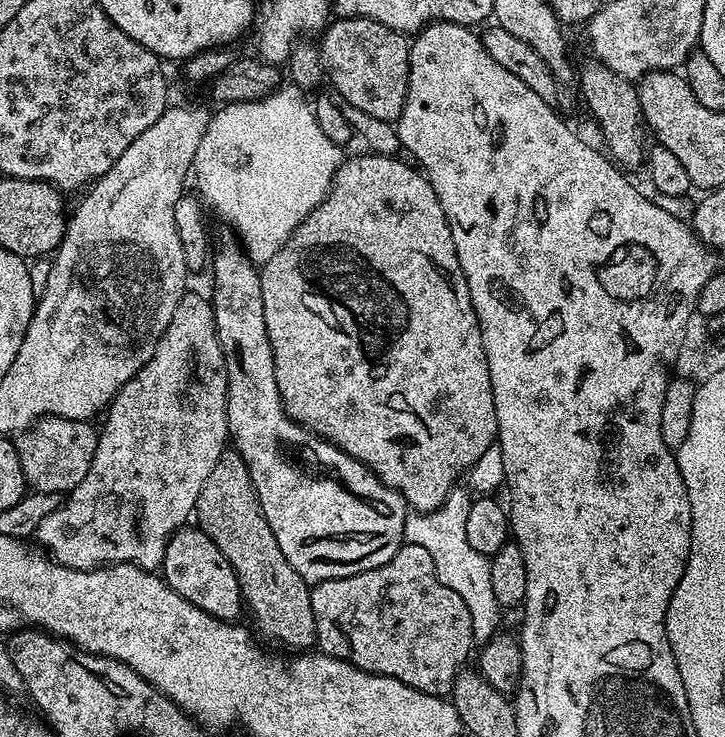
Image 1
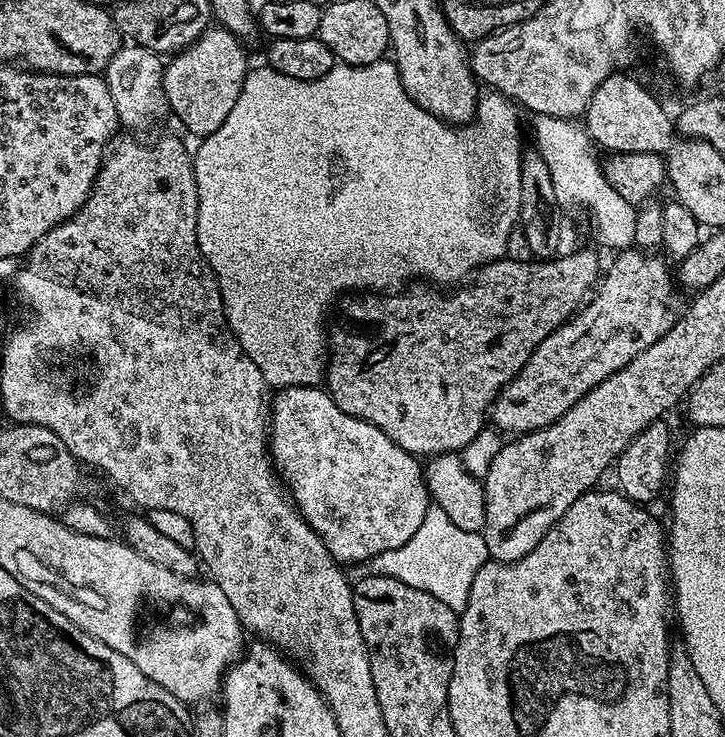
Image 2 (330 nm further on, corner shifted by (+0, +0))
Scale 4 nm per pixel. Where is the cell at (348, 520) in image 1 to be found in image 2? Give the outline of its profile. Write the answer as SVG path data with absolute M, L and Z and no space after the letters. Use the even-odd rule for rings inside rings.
M303 384L302 386L281 388L275 394L277 396L273 400L271 397L270 400L270 456L274 461L275 471L278 473L279 479L286 485L290 499L299 510L302 519L324 539L326 550L330 550L334 559L344 566L360 564L363 560L364 563L371 562L375 556L380 556L386 550L401 548L403 544L410 542L410 538L414 538L414 530L418 530L418 526L422 526L422 518L426 518L426 510L430 503L428 483L424 480L424 468L421 461L417 457L411 456L406 450L402 450L402 446L398 446L390 438L386 438L386 434L382 434L382 430L378 430L378 426L346 414L332 401L331 396L323 387Z

